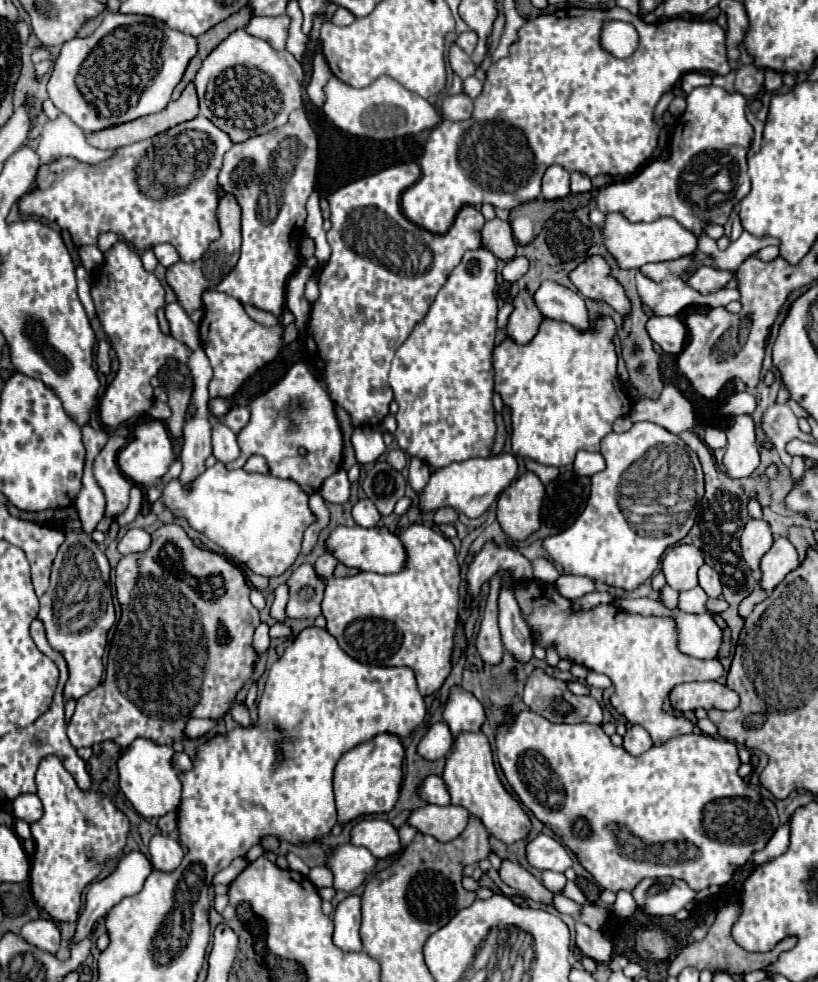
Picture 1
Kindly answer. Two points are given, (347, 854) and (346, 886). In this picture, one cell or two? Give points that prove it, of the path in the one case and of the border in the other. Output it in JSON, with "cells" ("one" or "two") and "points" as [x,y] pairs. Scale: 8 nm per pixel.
{"cells":"one","points":[[347,874]]}

